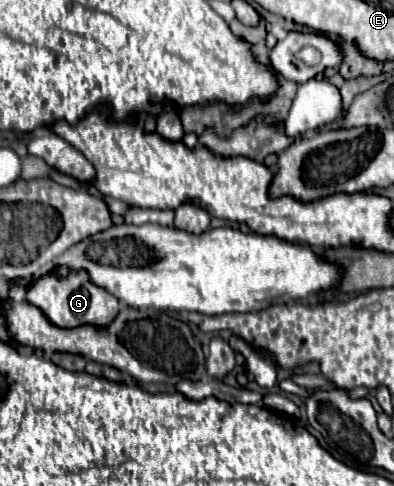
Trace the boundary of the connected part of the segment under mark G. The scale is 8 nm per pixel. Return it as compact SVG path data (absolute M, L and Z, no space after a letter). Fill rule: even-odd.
M72 272L66 278L58 278L56 274L42 274L36 284L28 288L26 300L40 308L40 312L44 312L44 316L48 316L48 320L52 320L52 324L58 328L76 328L84 324L96 324L96 328L104 328L108 320L116 318L120 308L120 302L104 288L94 286L86 272Z

